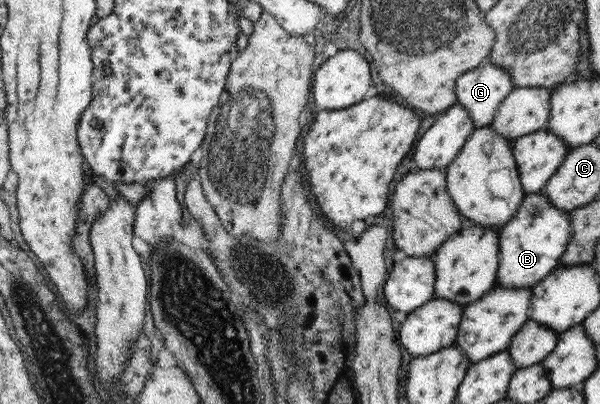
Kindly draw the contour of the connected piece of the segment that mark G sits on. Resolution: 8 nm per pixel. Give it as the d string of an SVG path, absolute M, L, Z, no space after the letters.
M487 61L456 79L456 100L469 114L473 128L488 126L498 105L513 89L510 73Z

